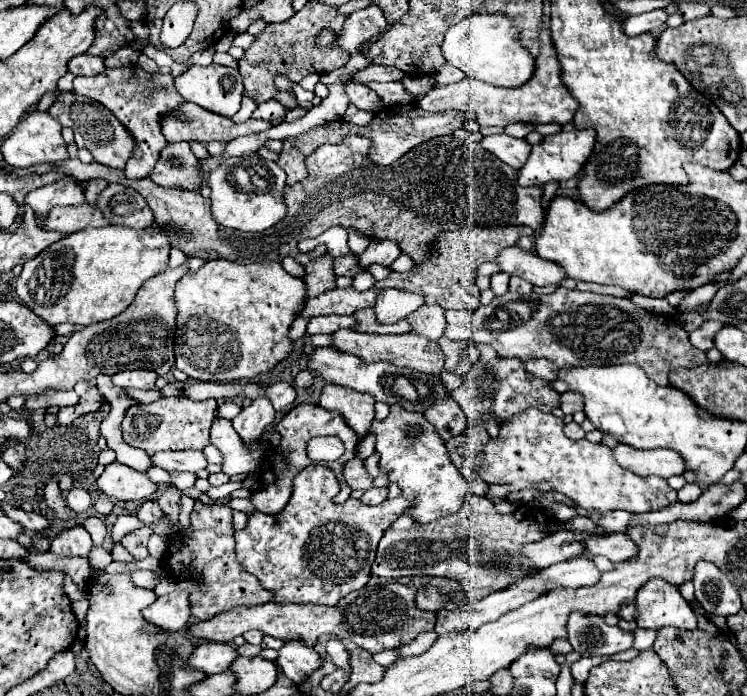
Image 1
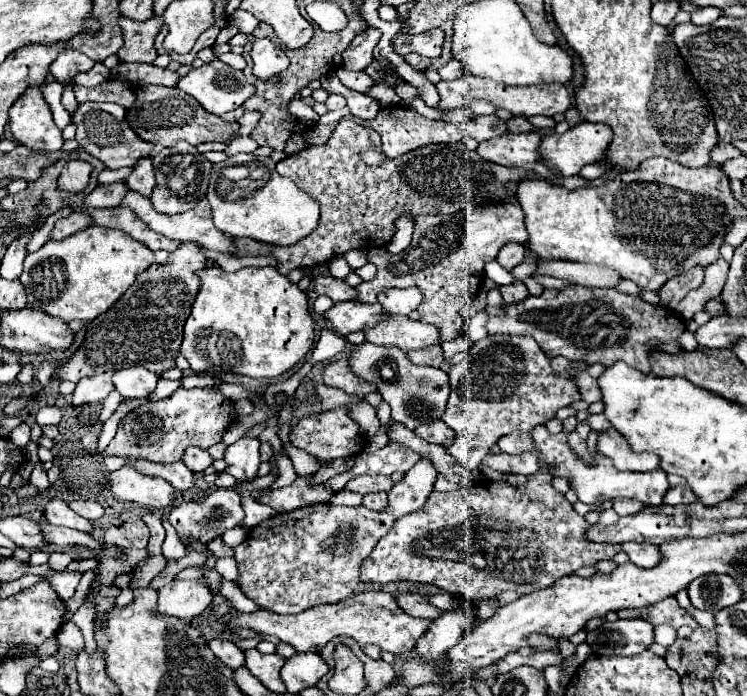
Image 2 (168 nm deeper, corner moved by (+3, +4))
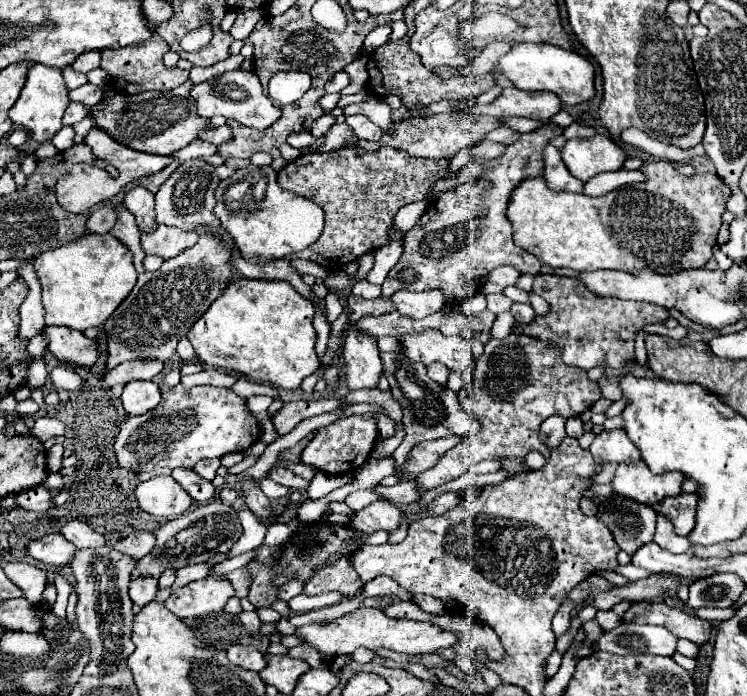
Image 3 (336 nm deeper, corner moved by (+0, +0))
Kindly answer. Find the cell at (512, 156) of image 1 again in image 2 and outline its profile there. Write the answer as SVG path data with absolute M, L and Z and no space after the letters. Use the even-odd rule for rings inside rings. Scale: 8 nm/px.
M505 133L495 139L479 143L477 153L481 153L483 159L493 161L497 165L521 167L545 179L551 177L553 171L549 171L541 157L537 155L539 141L541 141L539 133Z

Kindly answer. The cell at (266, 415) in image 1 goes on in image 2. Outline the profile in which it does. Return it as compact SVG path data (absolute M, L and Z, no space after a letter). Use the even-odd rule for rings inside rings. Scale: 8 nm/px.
M243 435L237 443L229 445L225 451L225 463L227 473L231 473L235 479L255 479L257 467L259 467L259 445L261 441L257 437Z

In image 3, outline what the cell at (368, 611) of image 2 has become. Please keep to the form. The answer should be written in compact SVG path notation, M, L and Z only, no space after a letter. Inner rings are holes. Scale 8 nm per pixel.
M360 607L354 613L344 615L328 625L304 625L298 629L298 635L304 637L308 645L316 647L320 653L330 657L350 655L358 647L366 647L372 651L378 647L386 647L386 649L392 649L398 653L410 653L410 655L434 653L434 651L452 647L458 639L456 633L444 631L438 625L424 623L424 621L410 621L410 619L388 619L380 609L366 609L366 607Z

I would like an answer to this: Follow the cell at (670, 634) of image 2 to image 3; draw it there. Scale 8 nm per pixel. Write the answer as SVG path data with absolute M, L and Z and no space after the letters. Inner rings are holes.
M680 639L680 641L678 641L678 653L696 659L696 657L700 657L700 647L696 647L696 645L694 645L692 641L688 641L688 639Z

